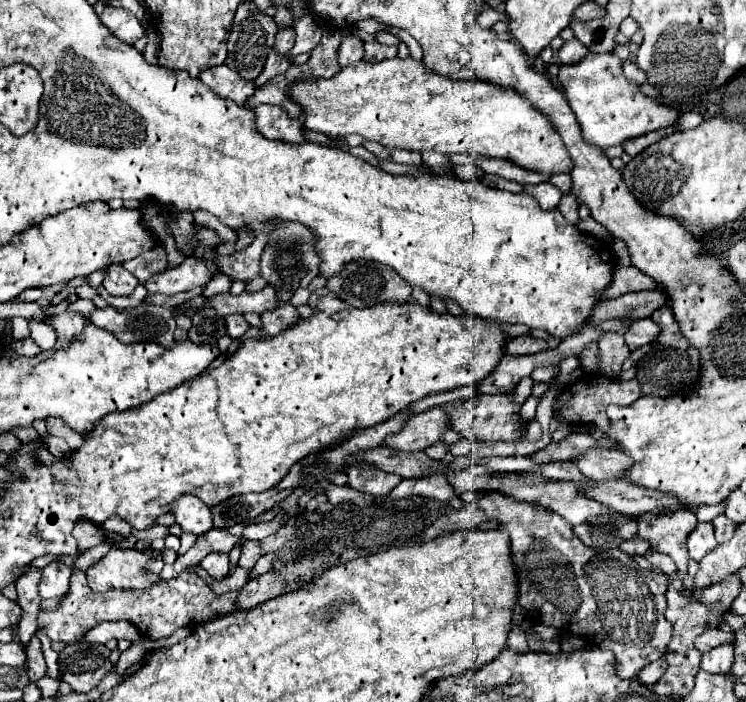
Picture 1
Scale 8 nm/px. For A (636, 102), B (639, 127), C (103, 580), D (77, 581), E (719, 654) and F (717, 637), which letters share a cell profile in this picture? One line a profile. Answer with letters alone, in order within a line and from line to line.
A B
C
D
E
F

